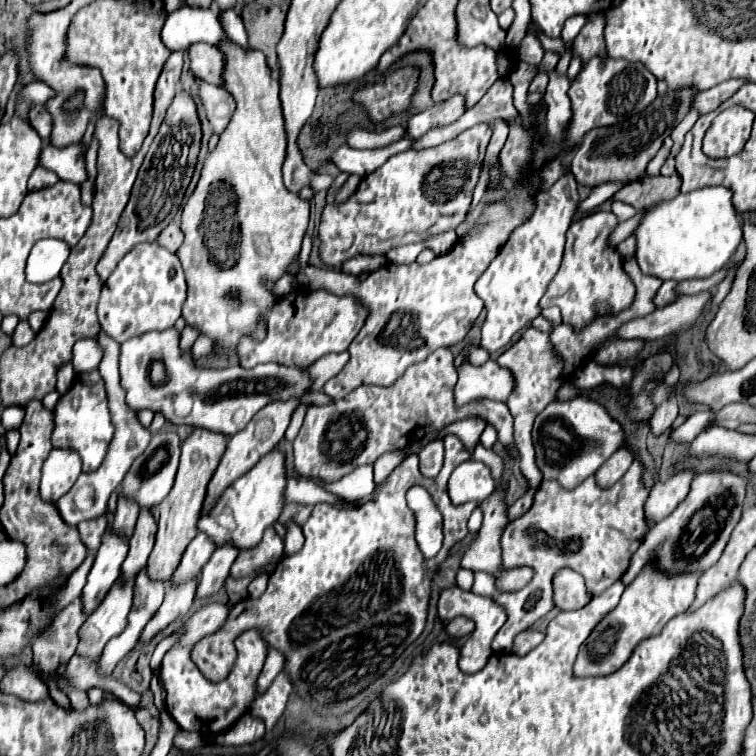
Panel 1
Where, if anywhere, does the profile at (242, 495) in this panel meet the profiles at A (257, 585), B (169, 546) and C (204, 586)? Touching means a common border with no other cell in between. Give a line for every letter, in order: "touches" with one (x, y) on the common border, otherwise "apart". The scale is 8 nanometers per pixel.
A: apart
B: touches (197, 522)
C: touches (228, 545)

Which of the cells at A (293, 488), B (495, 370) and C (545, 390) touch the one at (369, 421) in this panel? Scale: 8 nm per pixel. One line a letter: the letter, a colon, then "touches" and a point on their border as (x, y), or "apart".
A: touches (302, 475)
B: touches (470, 400)
C: touches (513, 429)

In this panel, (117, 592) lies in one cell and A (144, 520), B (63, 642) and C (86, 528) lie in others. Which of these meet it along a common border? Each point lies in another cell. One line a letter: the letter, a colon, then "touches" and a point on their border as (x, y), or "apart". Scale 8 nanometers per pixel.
A: touches (125, 582)
B: touches (77, 634)
C: apart

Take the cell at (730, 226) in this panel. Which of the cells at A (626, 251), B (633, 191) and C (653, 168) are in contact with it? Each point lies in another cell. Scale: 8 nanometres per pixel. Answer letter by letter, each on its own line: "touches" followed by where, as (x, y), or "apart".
A: touches (635, 244)
B: touches (662, 201)
C: apart

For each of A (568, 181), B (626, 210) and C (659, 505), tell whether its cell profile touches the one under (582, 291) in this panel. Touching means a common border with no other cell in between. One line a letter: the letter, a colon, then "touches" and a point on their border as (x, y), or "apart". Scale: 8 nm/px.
A: touches (558, 268)
B: touches (615, 215)
C: apart

